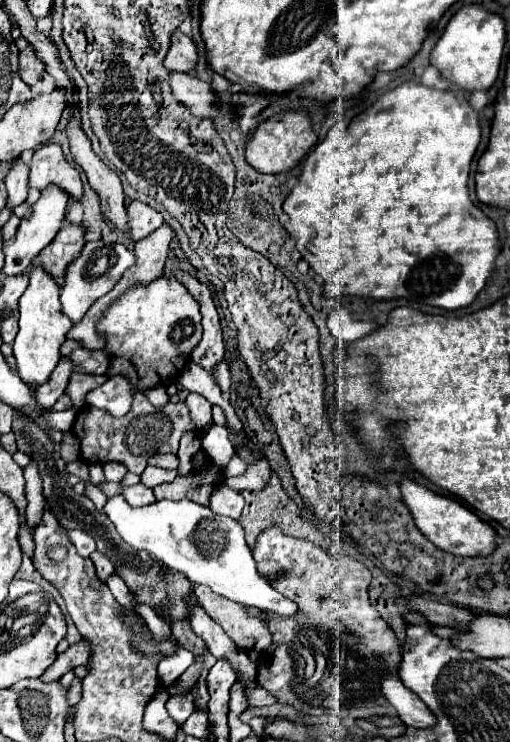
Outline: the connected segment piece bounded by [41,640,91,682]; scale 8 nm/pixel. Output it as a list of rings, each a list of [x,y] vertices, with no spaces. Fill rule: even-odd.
[[[79,642],[79,644],[73,644],[69,646],[63,654],[57,656],[57,660],[43,672],[41,680],[43,682],[53,682],[53,680],[59,680],[61,676],[65,676],[69,670],[77,668],[77,666],[85,666],[87,660],[89,660],[89,644],[87,642]]]

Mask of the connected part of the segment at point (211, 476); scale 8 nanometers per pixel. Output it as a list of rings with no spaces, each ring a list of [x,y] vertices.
[[[205,460],[205,464],[194,470],[189,476],[177,476],[169,484],[159,484],[155,488],[155,498],[157,500],[189,498],[193,502],[199,502],[201,506],[209,506],[209,498],[211,498],[213,490],[217,490],[224,482],[225,477],[222,477],[217,464],[212,460]]]

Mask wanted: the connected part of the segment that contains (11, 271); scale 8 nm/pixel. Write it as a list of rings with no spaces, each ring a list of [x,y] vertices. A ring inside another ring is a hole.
[[[47,186],[41,192],[41,198],[33,204],[33,214],[31,218],[23,220],[17,228],[15,240],[11,244],[3,246],[3,254],[5,254],[5,264],[3,264],[3,274],[7,276],[17,276],[17,274],[25,274],[27,268],[31,266],[31,260],[55,238],[57,230],[65,224],[65,206],[67,206],[69,194],[65,190],[61,190],[59,186]]]

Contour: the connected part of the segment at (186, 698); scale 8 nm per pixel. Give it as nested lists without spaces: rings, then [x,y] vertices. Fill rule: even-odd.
[[[191,692],[171,696],[169,702],[167,702],[167,710],[169,710],[171,718],[173,718],[177,724],[185,722],[185,720],[193,714],[193,710],[195,710],[195,696],[193,696]]]

